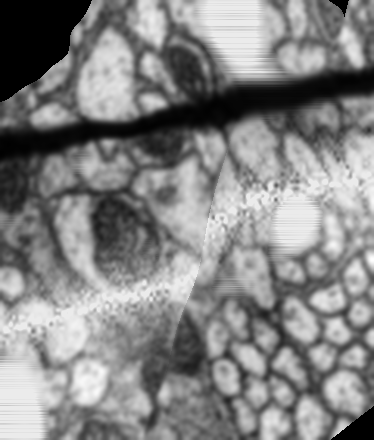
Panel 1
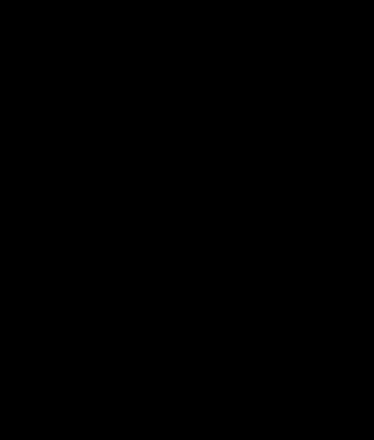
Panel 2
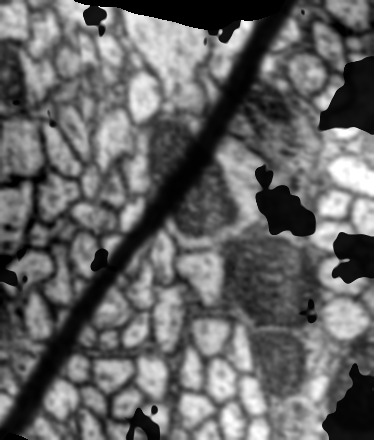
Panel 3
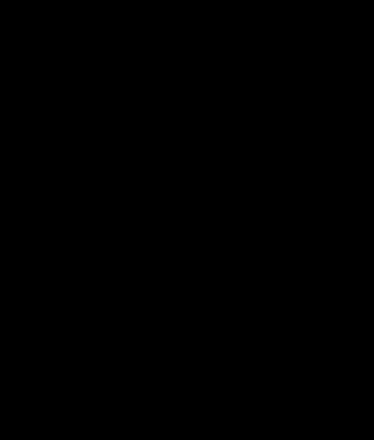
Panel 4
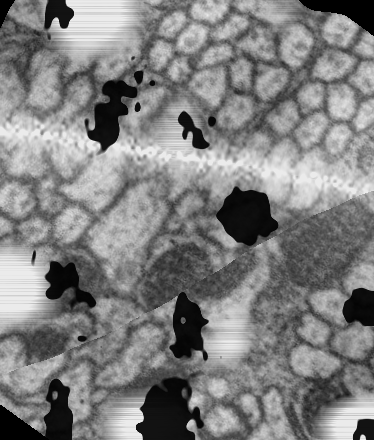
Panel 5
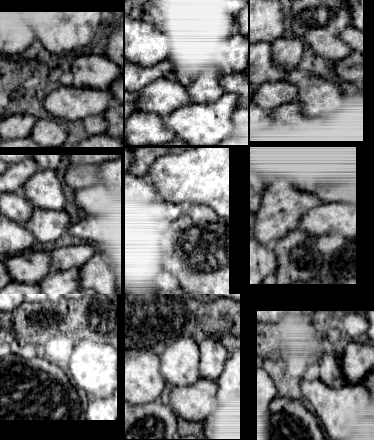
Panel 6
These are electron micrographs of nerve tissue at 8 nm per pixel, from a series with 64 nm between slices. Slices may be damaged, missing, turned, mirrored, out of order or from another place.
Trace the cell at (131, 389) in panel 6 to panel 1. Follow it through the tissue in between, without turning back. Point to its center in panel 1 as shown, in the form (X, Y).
(69, 335)

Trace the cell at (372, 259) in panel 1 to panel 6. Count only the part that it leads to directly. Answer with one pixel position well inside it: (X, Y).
(46, 132)

